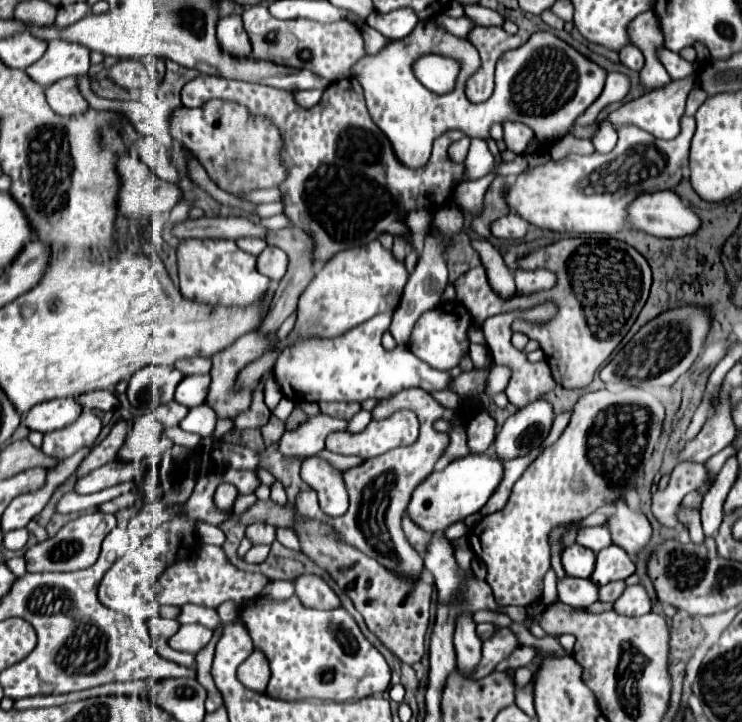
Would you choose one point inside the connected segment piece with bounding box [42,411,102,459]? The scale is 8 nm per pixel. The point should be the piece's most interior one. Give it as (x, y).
(65, 442)

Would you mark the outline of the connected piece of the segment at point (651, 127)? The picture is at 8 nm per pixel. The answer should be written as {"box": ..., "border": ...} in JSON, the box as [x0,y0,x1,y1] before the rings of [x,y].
{"box":[608,77,698,139],"border":[[[686,77],[682,81],[672,81],[668,87],[664,89],[658,89],[658,91],[650,91],[634,101],[628,101],[624,103],[622,107],[614,109],[608,113],[608,119],[612,121],[614,127],[618,125],[624,125],[624,123],[634,123],[638,125],[640,129],[652,133],[656,139],[674,139],[678,133],[680,133],[680,117],[684,113],[684,103],[686,103],[686,97],[690,93],[690,89],[698,87],[696,83],[696,77]]]}

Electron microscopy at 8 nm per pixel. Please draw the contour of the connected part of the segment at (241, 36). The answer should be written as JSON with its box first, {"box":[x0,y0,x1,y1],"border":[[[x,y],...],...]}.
{"box":[216,15,250,57],"border":[[[230,15],[230,17],[222,17],[218,21],[218,31],[216,31],[216,37],[218,37],[218,45],[220,49],[230,55],[230,57],[250,57],[250,41],[248,41],[248,35],[242,27],[242,19],[240,15]]]}

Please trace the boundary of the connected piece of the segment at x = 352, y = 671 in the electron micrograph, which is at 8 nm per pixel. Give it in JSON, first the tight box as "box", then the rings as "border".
{"box":[240,597,390,701],"border":[[[256,597],[246,603],[240,619],[254,647],[258,647],[270,663],[272,677],[266,693],[274,699],[358,701],[380,695],[390,685],[388,663],[342,607],[334,611],[316,611],[302,607],[298,597],[288,601],[266,601]]]}

